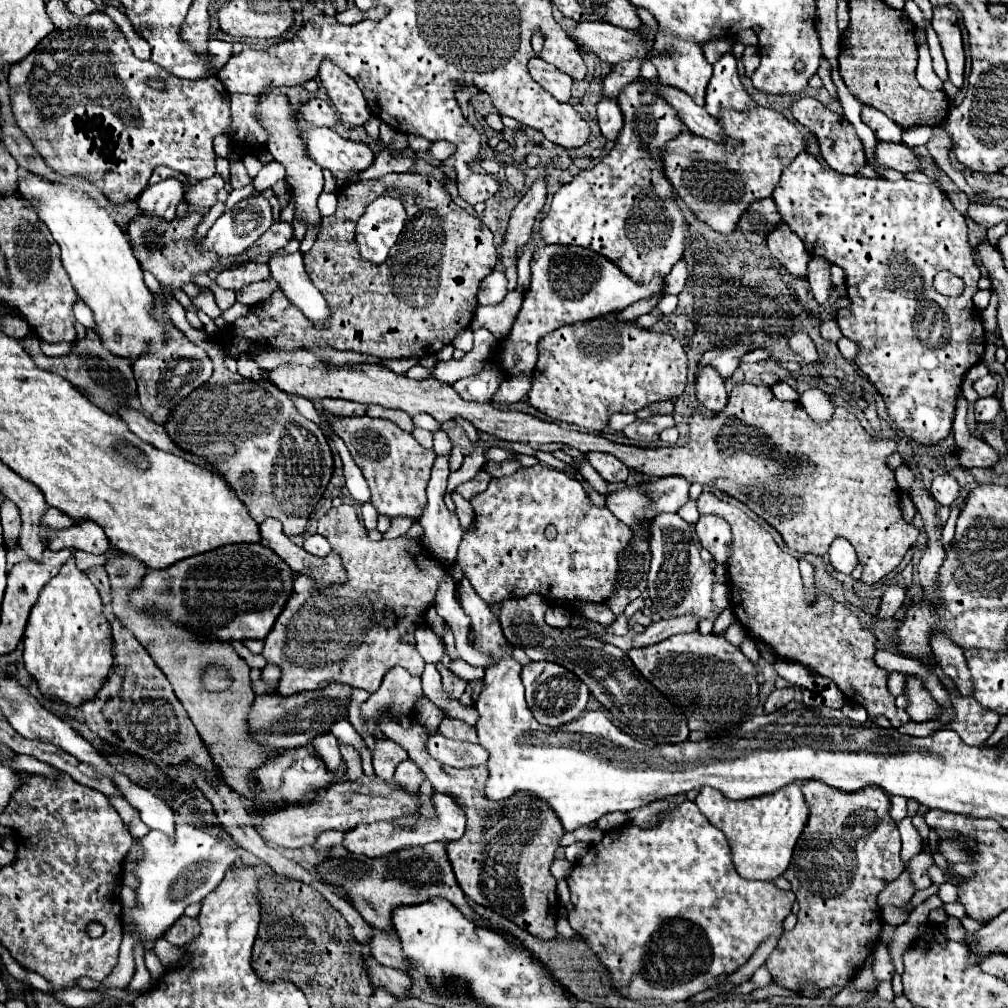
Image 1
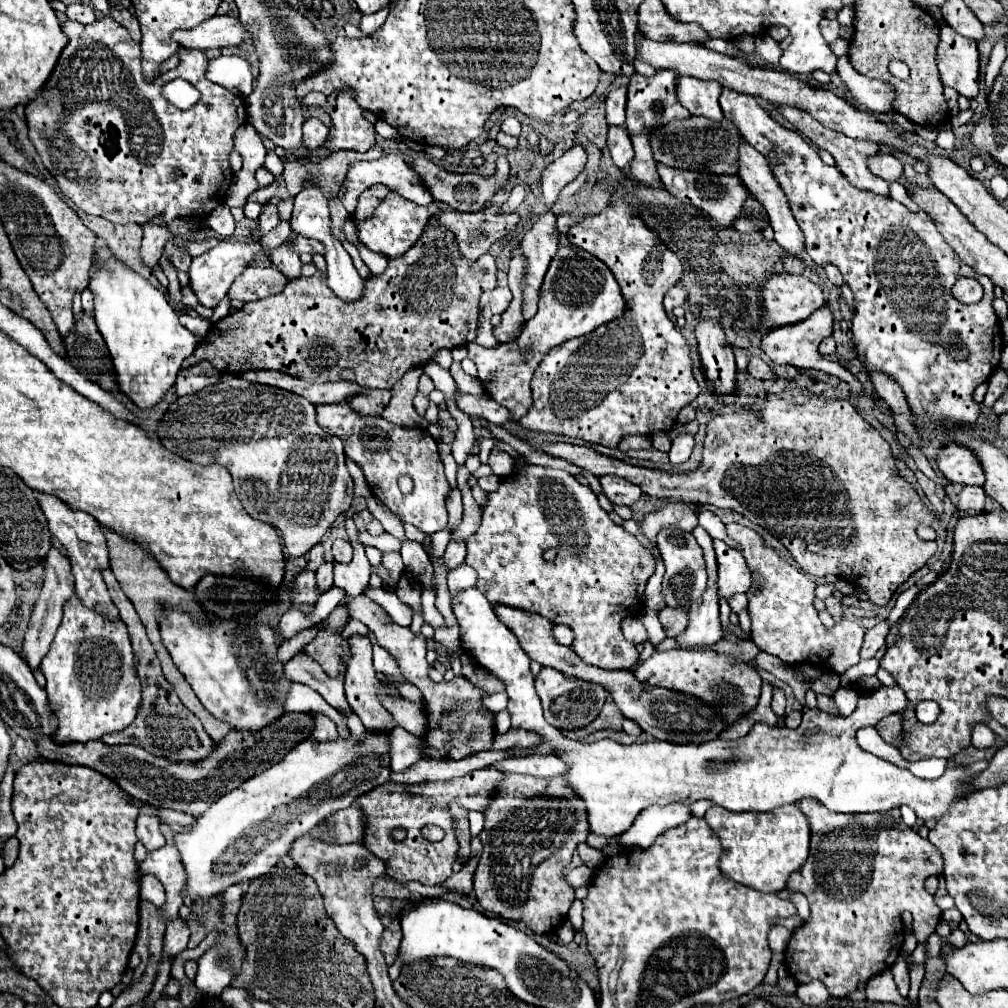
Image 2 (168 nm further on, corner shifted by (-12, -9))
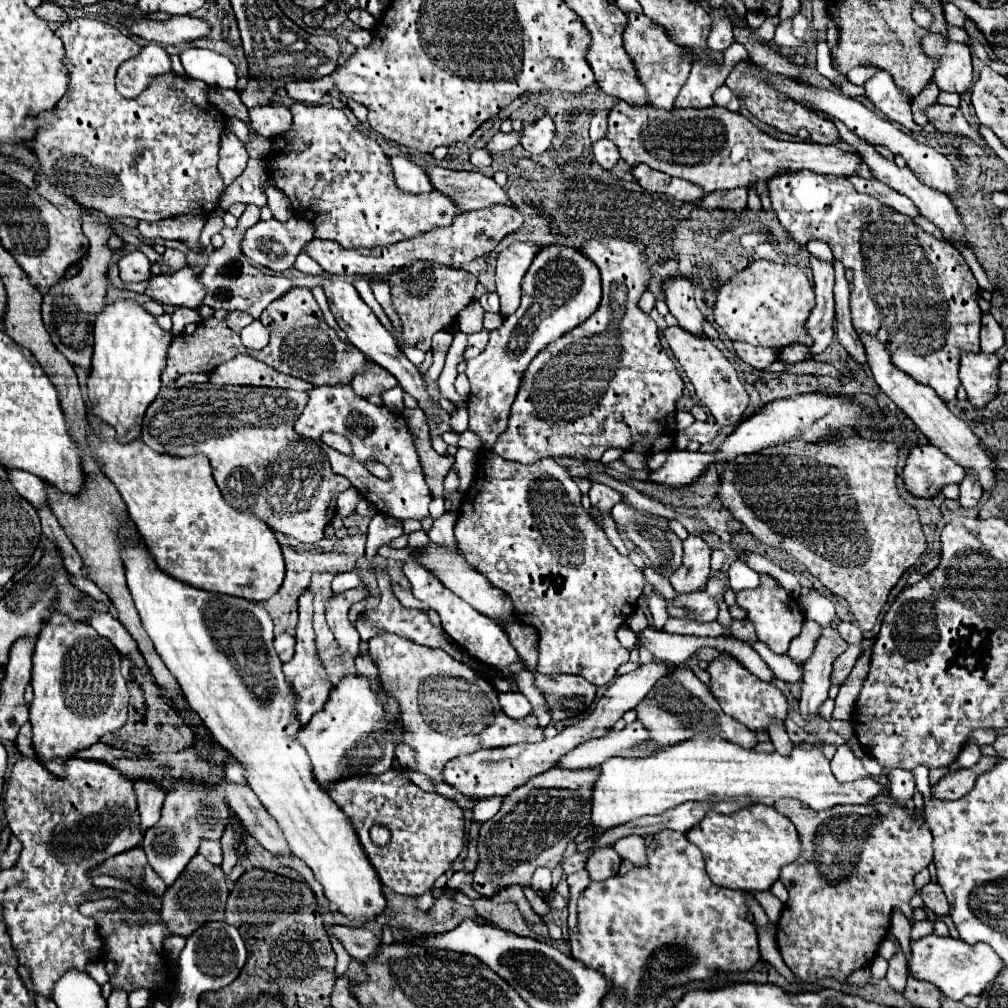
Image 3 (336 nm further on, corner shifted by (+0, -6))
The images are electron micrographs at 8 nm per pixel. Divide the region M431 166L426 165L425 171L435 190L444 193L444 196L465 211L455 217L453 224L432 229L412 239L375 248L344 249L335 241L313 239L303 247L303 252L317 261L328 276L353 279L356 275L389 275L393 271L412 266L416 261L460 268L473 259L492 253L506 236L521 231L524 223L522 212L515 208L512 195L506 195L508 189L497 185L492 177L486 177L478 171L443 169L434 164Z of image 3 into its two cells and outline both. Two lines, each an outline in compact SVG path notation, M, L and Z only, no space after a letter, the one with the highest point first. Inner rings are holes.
M426 165L425 171L435 190L444 193L465 212L491 208L493 205L515 207L512 195L506 195L508 189L497 185L492 177L478 171L431 166Z
M493 205L491 208L458 214L453 220L453 224L449 224L448 227L432 229L432 231L424 232L423 235L392 245L375 248L359 247L356 249L344 249L335 241L313 239L312 242L303 247L303 252L317 261L324 271L327 272L328 276L343 277L345 279L353 279L356 275L389 275L389 273L393 273L393 271L412 266L416 261L429 261L445 267L460 268L473 259L492 253L494 249L498 248L500 242L502 242L506 236L521 231L523 223L524 217L519 209L512 206Z

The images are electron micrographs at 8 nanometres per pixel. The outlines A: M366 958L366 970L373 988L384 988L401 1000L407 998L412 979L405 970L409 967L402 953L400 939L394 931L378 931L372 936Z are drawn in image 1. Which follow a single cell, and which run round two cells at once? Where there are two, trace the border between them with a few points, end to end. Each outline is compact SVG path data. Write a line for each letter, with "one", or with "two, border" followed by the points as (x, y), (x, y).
A: two, border (368, 955), (385, 966), (404, 970)

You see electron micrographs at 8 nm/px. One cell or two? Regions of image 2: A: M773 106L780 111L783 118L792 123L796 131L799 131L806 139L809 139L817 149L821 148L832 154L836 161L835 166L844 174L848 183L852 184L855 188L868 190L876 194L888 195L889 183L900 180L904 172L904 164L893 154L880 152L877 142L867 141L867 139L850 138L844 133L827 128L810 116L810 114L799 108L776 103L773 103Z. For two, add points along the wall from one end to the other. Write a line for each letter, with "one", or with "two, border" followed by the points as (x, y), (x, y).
A: two, border (878, 150), (867, 160), (867, 167), (873, 173), (889, 182)

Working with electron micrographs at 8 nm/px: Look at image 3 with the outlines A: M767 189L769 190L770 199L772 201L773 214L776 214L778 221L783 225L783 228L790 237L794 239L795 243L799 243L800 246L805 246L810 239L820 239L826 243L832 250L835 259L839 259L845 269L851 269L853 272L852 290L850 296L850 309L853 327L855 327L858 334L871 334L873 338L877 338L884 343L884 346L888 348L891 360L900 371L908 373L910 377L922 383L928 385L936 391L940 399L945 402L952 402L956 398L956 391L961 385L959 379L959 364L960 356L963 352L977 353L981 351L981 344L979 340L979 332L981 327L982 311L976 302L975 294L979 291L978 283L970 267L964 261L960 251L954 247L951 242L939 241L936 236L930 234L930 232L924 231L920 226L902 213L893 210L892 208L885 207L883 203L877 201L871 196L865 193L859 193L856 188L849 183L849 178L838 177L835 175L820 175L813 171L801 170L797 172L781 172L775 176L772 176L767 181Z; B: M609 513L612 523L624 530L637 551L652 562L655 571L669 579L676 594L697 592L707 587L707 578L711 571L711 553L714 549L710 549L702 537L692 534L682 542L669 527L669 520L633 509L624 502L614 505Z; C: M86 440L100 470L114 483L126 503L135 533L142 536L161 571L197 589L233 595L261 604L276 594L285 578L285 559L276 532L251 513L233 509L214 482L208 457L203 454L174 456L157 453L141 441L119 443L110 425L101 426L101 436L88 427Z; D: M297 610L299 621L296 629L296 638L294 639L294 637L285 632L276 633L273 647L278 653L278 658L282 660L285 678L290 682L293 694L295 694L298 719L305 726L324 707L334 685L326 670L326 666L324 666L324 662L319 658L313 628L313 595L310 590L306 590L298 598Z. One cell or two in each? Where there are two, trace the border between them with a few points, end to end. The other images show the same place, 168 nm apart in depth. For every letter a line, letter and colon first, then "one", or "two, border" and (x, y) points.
A: one
B: two, border (683, 542), (681, 564), (669, 578)
C: one
D: two, border (295, 639), (293, 655), (282, 663)

